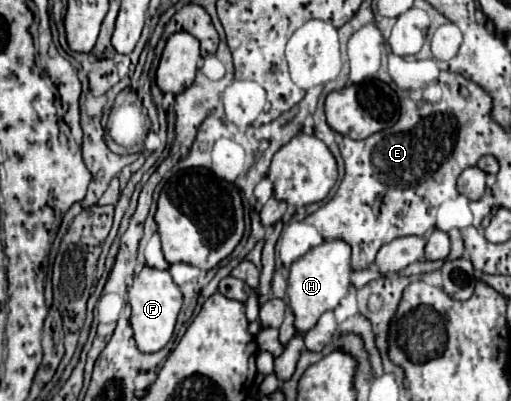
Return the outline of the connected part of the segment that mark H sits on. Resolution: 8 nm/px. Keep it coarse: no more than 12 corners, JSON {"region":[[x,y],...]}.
{"region":[[324,241],[290,267],[288,303],[306,333],[350,287],[350,245]]}

